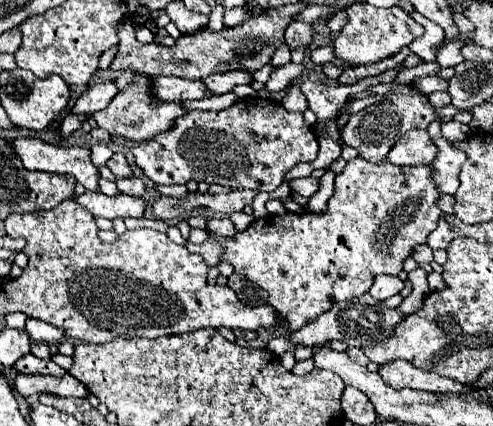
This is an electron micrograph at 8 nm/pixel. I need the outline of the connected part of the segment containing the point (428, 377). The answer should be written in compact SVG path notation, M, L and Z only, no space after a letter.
M393 361L381 367L383 381L393 389L417 389L417 391L431 391L431 393L471 393L475 387L463 385L455 379L441 377L437 373L419 371L407 361Z

